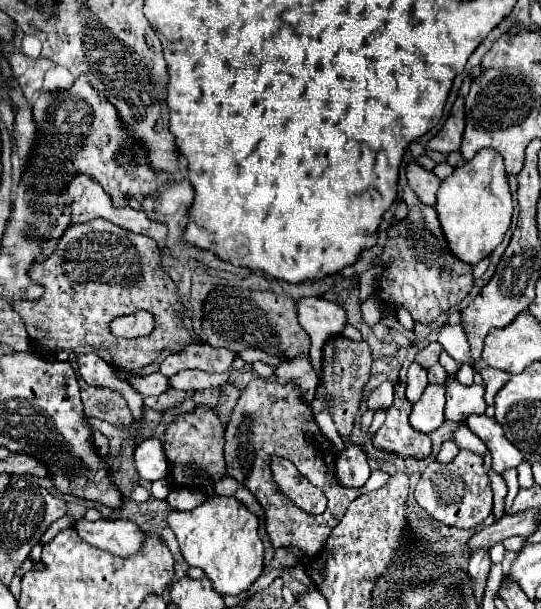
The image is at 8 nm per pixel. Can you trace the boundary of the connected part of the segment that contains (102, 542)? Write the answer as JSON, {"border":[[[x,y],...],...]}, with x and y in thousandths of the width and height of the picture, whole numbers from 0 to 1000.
{"border":[[[148,852],[137,859],[137,869],[148,872],[148,882],[155,882],[155,888],[185,901],[196,901],[214,915],[251,911],[266,898],[262,892],[270,888],[262,885],[270,882],[270,875],[251,859],[229,852],[214,852],[214,856]]]}

